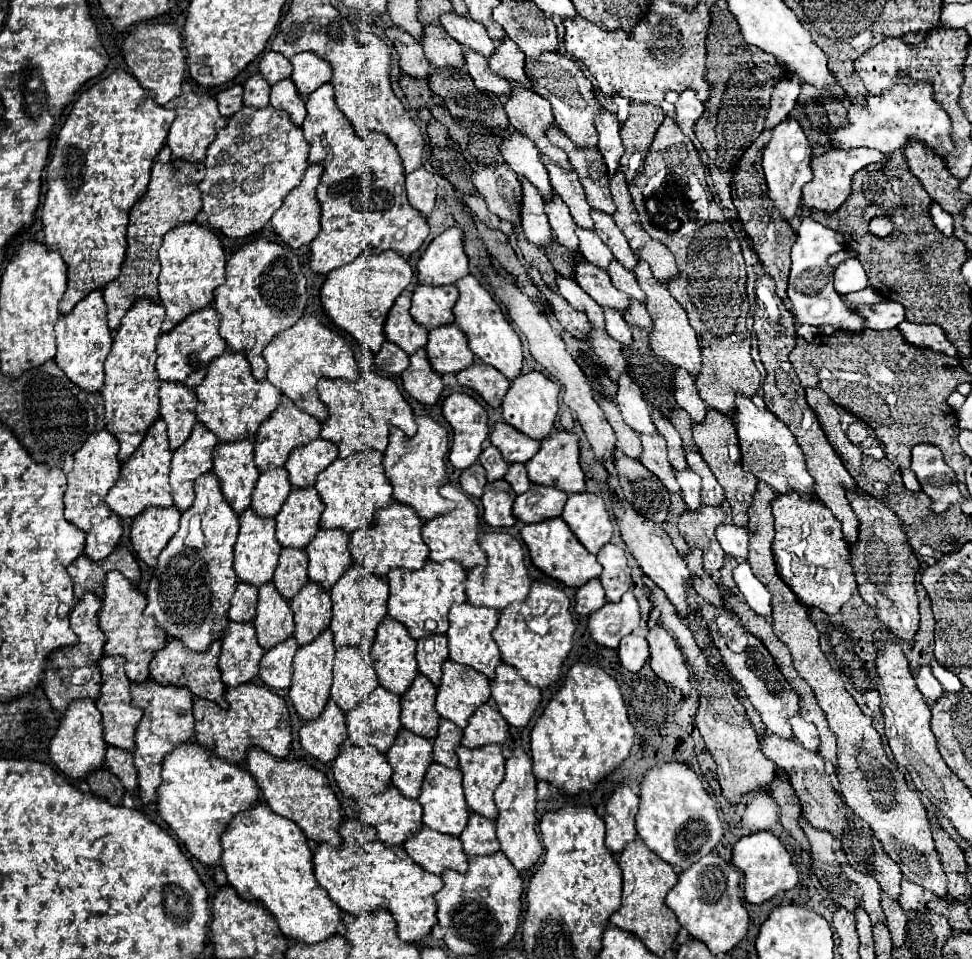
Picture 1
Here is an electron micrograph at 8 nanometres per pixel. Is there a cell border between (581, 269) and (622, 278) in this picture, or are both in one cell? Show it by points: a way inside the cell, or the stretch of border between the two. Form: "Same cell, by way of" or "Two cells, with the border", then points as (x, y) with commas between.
Two cells, with the border (606, 270), (614, 287), (629, 295), (630, 298)

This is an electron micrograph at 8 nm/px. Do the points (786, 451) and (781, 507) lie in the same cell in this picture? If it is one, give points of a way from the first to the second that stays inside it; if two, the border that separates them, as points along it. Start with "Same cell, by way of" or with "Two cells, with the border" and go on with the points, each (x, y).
Two cells, with the border (777, 494), (787, 493), (792, 488), (795, 492), (799, 493), (799, 496), (807, 497), (808, 499), (815, 496)

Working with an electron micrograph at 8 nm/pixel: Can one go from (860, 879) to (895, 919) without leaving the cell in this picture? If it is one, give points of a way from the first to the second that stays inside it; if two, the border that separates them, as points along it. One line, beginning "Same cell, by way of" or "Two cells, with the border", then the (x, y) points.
Two cells, with the border (883, 892), (881, 894), (880, 905), (882, 906), (882, 911), (885, 915), (885, 922)

